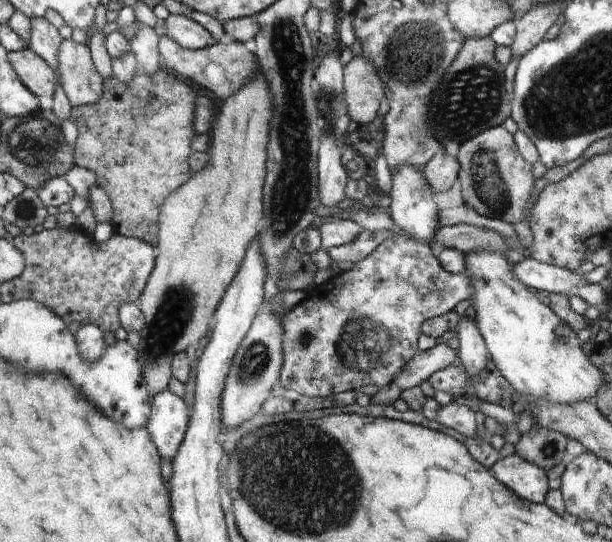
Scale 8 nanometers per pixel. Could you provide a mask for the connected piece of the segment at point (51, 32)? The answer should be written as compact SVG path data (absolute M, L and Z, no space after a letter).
M44 17L30 18L31 32L29 48L39 55L55 71L57 81L59 77L58 52L63 38L58 30Z

